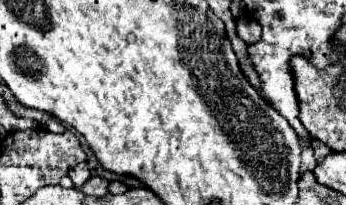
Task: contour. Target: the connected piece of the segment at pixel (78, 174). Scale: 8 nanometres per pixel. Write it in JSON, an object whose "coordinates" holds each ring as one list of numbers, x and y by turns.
{"coordinates":[[81,163,81,165,77,165,77,167,73,167,73,169,71,169,69,177,73,179,75,187,81,187,81,185,83,185,83,183,87,183,87,179,91,177,91,171,89,171,89,167,87,167,85,163]]}

